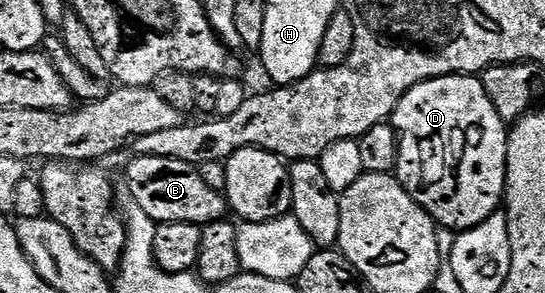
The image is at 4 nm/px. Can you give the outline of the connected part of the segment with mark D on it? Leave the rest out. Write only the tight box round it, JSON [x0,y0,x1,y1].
[392,74,508,232]

